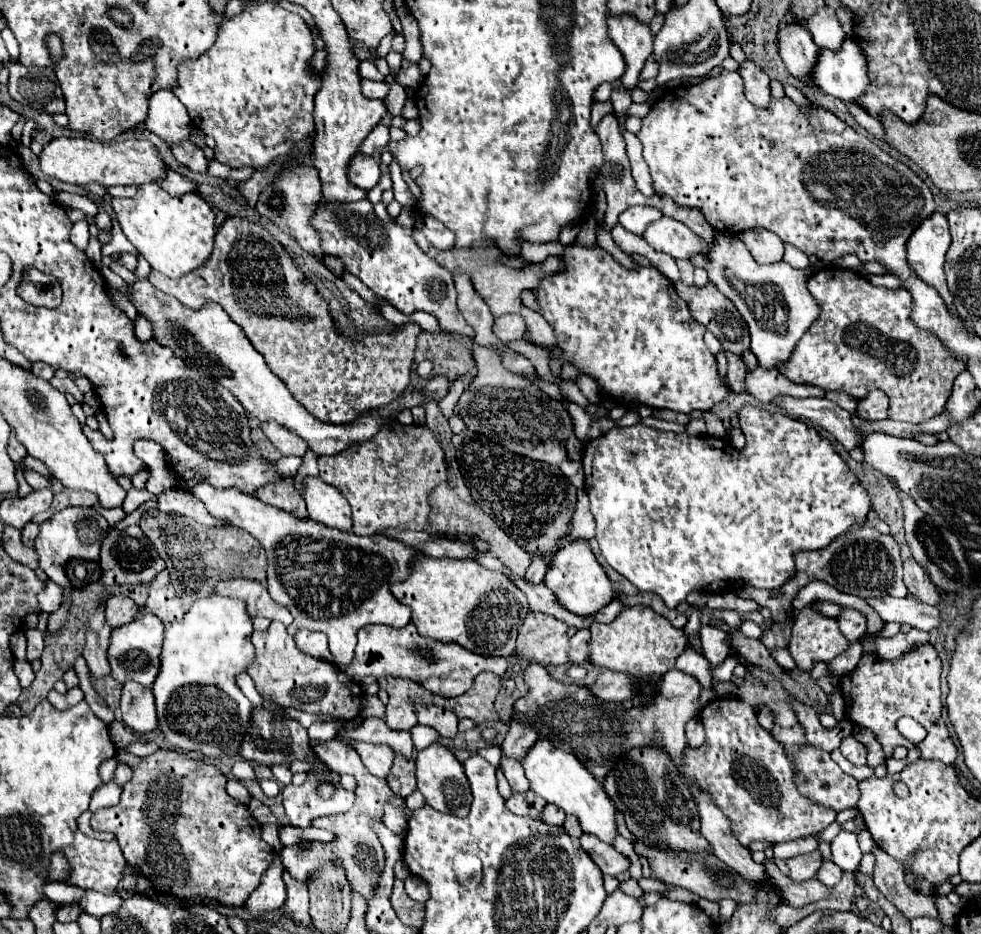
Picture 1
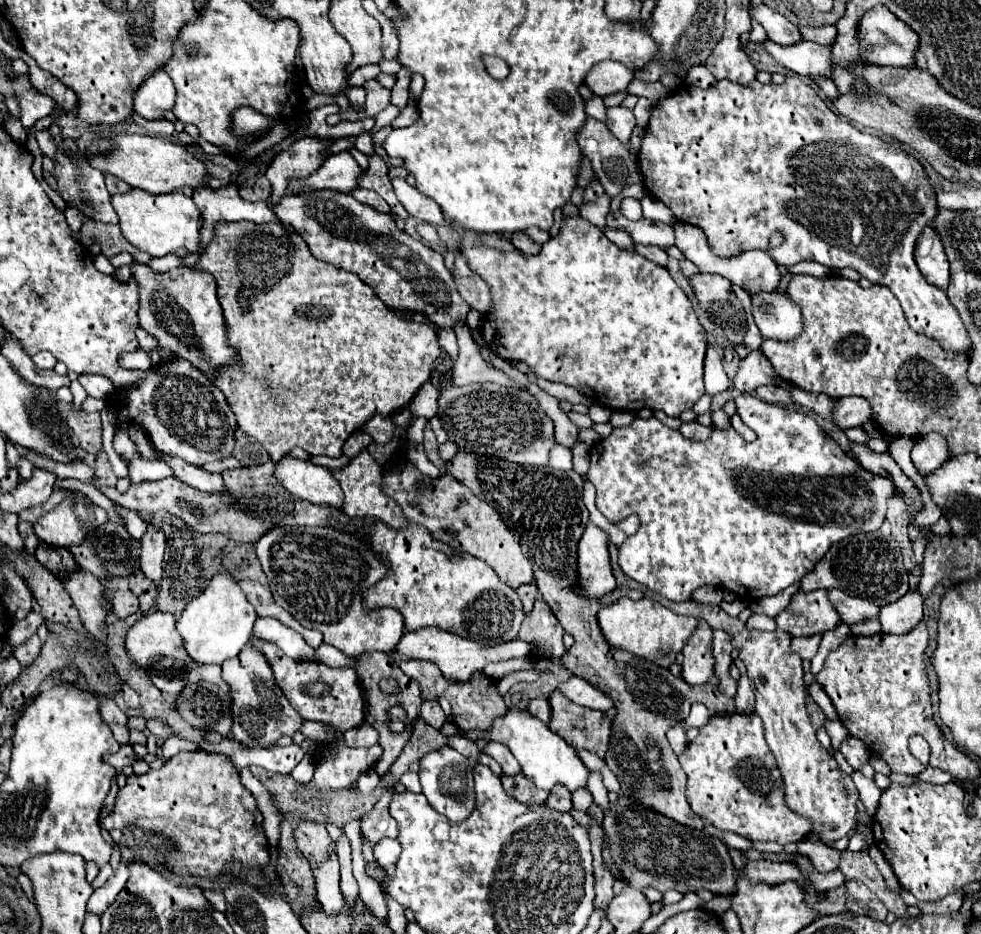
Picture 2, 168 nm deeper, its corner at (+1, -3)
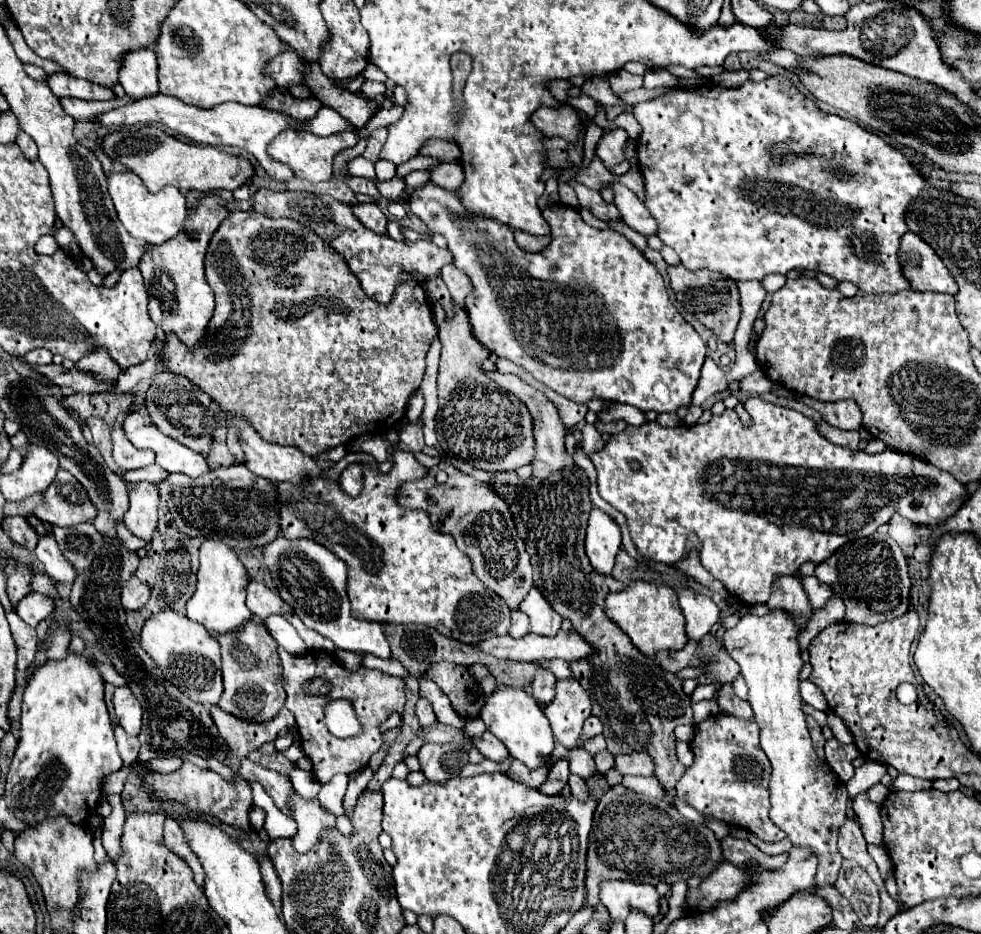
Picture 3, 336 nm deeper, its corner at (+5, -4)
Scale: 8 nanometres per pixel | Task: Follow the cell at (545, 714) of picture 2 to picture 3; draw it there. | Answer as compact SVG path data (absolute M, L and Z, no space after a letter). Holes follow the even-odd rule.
M539 670L533 684L531 684L531 692L533 692L533 698L541 704L541 706L547 706L553 696L555 696L555 682L557 678L549 672L549 670Z

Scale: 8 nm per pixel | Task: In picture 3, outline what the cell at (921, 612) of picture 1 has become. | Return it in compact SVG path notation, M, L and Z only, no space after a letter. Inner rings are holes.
M807 576L801 580L807 596L809 596L809 602L811 606L817 610L817 608L823 608L827 604L827 600L835 594L833 588L829 588L827 584L821 584L815 576Z

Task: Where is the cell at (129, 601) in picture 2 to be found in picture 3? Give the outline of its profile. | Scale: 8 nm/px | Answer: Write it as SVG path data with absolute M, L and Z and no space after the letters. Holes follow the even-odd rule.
M131 576L123 584L121 604L123 604L125 610L139 610L149 600L149 594L151 594L151 590L141 580L137 580L135 576Z

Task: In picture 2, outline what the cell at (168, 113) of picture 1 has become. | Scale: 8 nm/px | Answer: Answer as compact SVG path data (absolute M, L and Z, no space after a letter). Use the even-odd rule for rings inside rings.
M163 69L149 75L137 93L133 95L133 107L145 119L161 119L165 111L171 111L175 99L175 87Z

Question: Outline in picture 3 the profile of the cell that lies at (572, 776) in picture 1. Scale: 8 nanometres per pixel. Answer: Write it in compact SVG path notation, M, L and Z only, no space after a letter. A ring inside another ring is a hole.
M497 686L495 692L485 697L485 706L481 710L481 720L485 722L487 730L495 734L509 750L509 754L517 760L521 760L527 768L551 768L551 762L545 762L543 758L551 756L555 750L553 732L549 728L549 722L539 708L539 704L533 700L533 696L527 690L521 688L509 688L509 686Z

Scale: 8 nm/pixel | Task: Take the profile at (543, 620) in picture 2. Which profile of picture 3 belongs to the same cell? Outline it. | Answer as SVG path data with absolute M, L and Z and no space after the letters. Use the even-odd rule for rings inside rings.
M533 588L521 602L521 610L531 618L529 632L541 636L555 636L561 630L561 616L547 604L543 594Z

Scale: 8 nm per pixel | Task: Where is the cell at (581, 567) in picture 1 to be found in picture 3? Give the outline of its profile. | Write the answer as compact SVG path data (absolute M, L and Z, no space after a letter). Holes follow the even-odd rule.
M593 508L589 516L589 526L587 526L585 552L595 572L603 576L611 574L619 546L621 546L619 526L607 514Z

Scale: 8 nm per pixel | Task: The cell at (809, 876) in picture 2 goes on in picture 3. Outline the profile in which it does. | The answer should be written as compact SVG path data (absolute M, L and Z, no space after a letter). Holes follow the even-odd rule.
M727 836L721 842L721 848L723 848L723 860L737 866L749 866L753 862L753 864L761 864L763 868L777 870L777 868L783 868L785 860L789 858L787 852L777 856L767 856L759 848L755 848L749 840L737 840L733 836Z

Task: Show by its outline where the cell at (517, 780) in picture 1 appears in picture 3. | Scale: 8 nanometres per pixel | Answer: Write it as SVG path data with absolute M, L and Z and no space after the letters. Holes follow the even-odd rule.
M483 732L481 736L473 738L473 746L489 760L493 762L503 762L505 758L509 758L507 748L503 746L503 742L499 738L495 738L491 732Z

